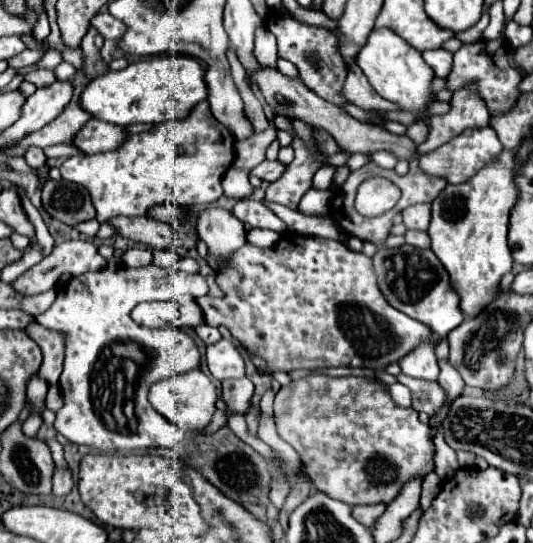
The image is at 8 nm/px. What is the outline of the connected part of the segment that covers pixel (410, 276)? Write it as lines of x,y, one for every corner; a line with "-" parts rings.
403,245
399,249
381,249
373,257
373,265
385,299
401,313
427,325
435,335
447,337
451,329
463,323
457,291
449,281
447,269
431,249
417,249
411,245

